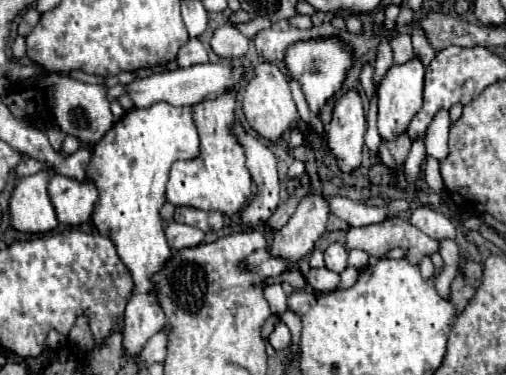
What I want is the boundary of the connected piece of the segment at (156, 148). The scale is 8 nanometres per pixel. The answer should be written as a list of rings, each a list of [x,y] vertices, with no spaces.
[[[157,103],[147,109],[127,111],[93,149],[87,169],[99,189],[93,223],[99,233],[105,233],[117,245],[121,261],[125,261],[135,279],[135,291],[125,309],[123,347],[127,349],[127,359],[133,357],[133,345],[145,345],[145,341],[165,325],[165,315],[157,305],[155,295],[151,295],[151,275],[171,257],[161,207],[167,203],[165,187],[171,165],[175,161],[199,157],[199,145],[191,107]]]

